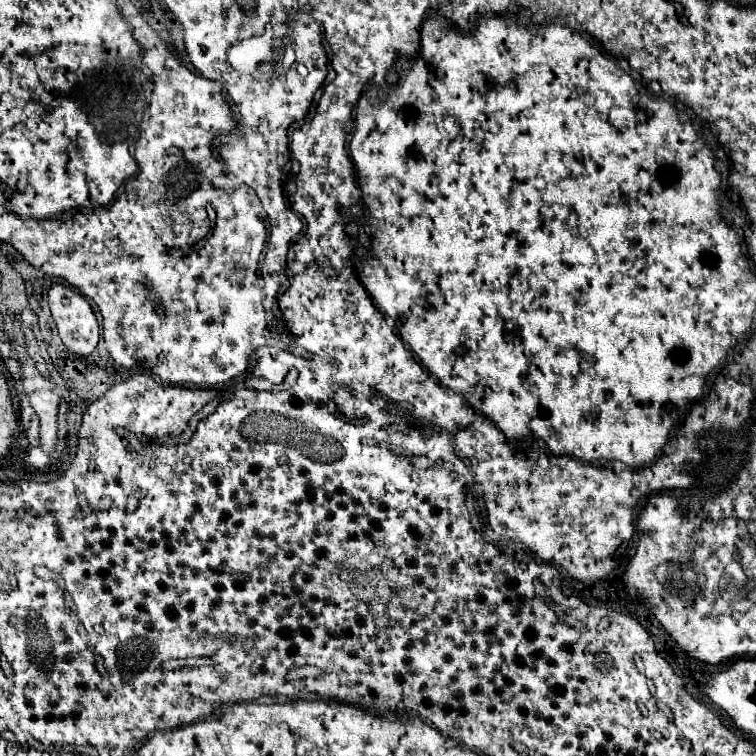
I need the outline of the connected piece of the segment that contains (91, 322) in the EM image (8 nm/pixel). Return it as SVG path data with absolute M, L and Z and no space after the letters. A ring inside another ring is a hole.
M55 284L49 290L49 308L63 344L77 356L89 356L99 342L99 324L89 302L77 290L63 284Z

